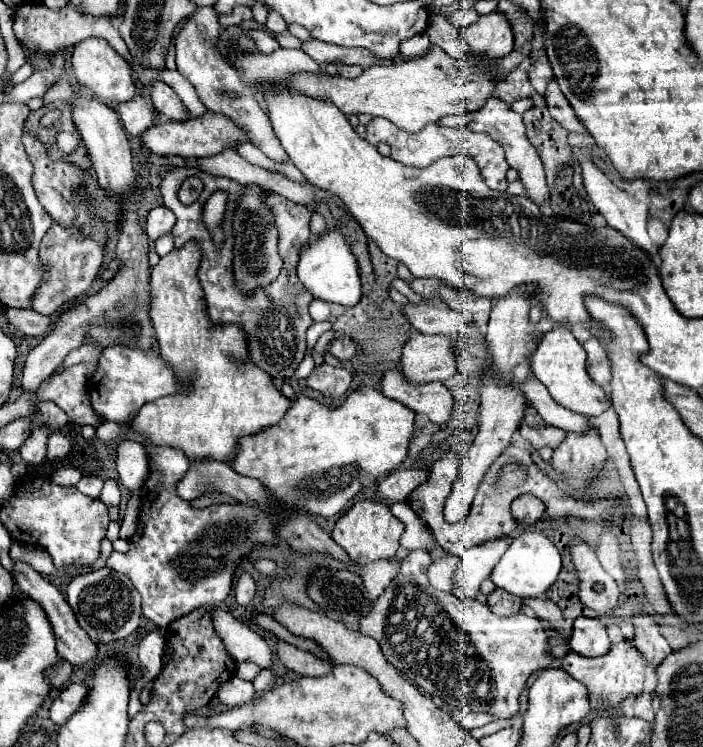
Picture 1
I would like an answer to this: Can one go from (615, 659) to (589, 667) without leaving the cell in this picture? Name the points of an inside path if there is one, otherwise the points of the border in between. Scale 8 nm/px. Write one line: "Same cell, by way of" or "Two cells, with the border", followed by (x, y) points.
Same cell, by way of (598, 675)

